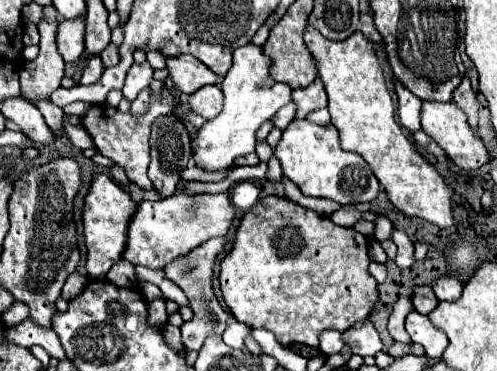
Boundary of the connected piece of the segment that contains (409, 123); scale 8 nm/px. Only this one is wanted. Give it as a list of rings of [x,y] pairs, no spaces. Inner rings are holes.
[[[395,81],[395,89],[397,89],[397,97],[399,97],[399,119],[401,119],[401,125],[409,133],[415,133],[417,129],[421,129],[419,111],[421,111],[421,103],[423,101],[411,97],[411,91],[403,89],[403,85],[399,85],[399,81]]]

